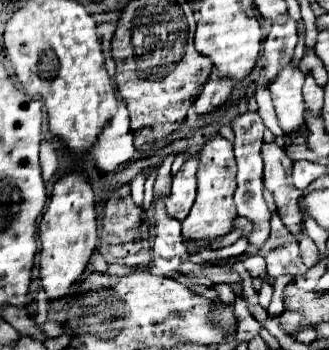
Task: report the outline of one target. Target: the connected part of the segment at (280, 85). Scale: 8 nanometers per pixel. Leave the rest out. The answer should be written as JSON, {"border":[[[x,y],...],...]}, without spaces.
{"border":[[[289,62],[281,74],[271,82],[269,90],[273,96],[273,106],[277,110],[279,124],[285,134],[301,130],[301,134],[307,134],[307,128],[303,124],[303,114],[305,114],[305,102],[303,102],[303,78],[305,74]]]}

